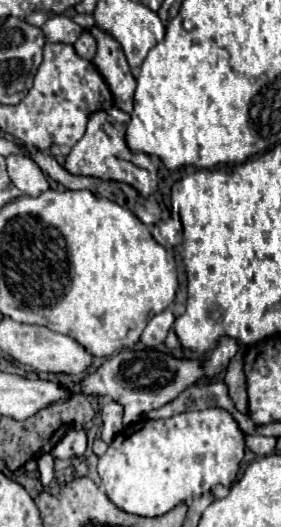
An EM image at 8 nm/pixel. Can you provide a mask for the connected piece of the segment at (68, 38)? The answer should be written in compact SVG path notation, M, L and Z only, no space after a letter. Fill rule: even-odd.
M52 16L44 22L42 32L48 42L64 42L64 44L74 44L76 38L82 34L82 28L70 20L68 16Z

